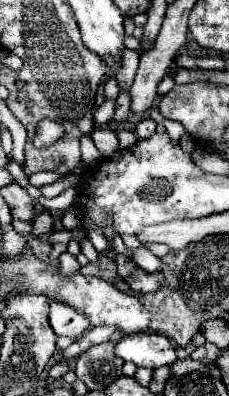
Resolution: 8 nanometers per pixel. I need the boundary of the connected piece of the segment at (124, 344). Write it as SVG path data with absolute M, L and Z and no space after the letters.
M161 333L125 335L115 343L115 351L117 357L121 357L123 361L131 361L137 367L149 367L149 369L157 369L177 361L175 347Z

